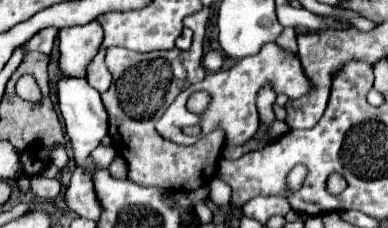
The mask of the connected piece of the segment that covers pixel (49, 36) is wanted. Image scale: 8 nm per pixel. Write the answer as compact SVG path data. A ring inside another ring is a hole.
M49 27L49 29L43 29L37 33L37 37L33 37L31 41L25 43L25 49L37 49L45 55L51 55L51 47L53 47L55 41L55 29Z

